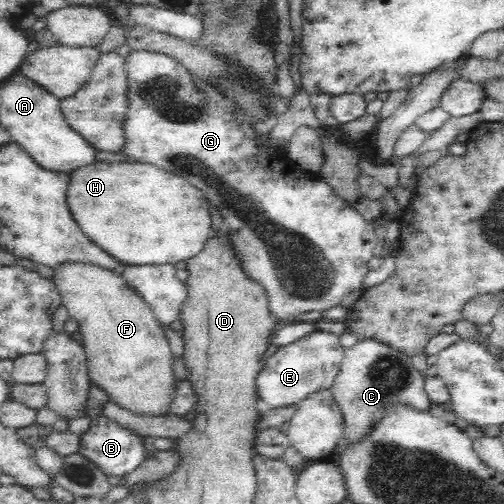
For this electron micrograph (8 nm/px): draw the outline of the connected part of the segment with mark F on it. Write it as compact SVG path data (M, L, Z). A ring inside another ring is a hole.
M64 259L51 266L52 280L61 294L68 318L78 322L83 337L91 381L106 389L108 397L126 407L134 407L144 413L165 412L165 404L171 395L171 384L175 381L172 371L172 353L164 336L163 326L153 315L144 299L123 278L119 269L100 266L93 262Z

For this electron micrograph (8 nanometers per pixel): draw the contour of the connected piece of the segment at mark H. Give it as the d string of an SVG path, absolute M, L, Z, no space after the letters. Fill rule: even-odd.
M94 159L68 171L65 201L82 232L122 267L174 264L201 252L206 239L212 233L212 217L206 208L204 193L200 190L180 175L176 176L147 162L108 162Z

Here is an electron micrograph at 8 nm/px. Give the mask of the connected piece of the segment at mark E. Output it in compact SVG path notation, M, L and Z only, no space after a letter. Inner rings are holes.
M318 331L299 338L292 344L280 345L264 363L257 378L260 398L270 407L286 406L304 401L310 394L320 389L328 389L339 371L344 348L337 341L338 336L330 332Z

